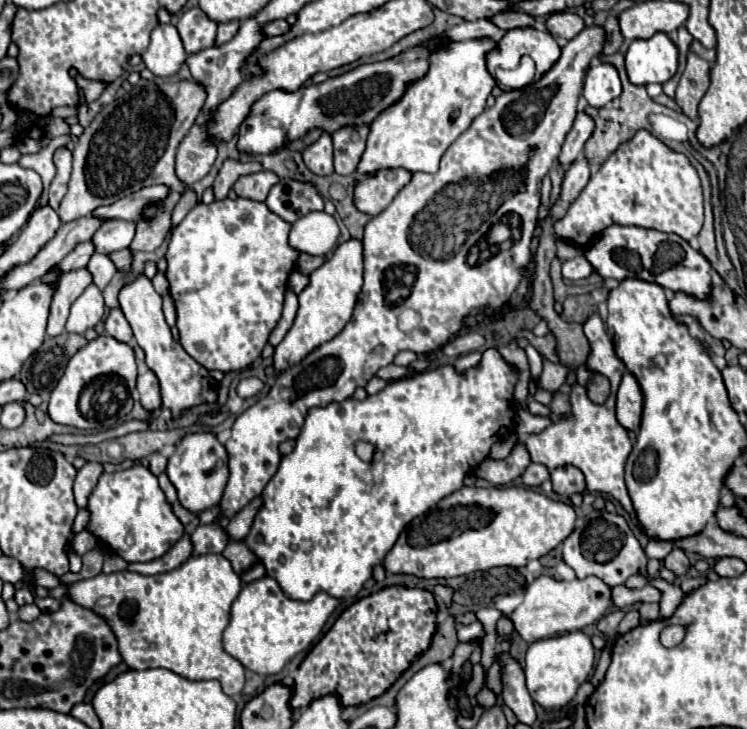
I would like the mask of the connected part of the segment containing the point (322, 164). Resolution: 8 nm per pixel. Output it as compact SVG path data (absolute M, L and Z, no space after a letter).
M321 134L321 138L303 150L303 160L313 174L329 176L333 174L333 144L329 134Z

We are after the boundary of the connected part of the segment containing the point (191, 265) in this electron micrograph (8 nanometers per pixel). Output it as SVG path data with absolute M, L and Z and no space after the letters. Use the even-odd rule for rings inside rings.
M227 198L211 202L209 206L199 202L173 230L165 258L169 264L167 280L177 308L179 342L185 352L207 370L243 370L261 356L271 330L281 318L287 278L299 256L287 242L289 230L291 224L279 220L279 216L269 212L263 202L243 198Z

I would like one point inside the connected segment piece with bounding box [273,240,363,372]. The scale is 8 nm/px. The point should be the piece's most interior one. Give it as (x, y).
(325, 306)

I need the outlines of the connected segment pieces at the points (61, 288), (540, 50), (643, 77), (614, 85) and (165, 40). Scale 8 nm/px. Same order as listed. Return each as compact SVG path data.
M87 268L65 272L59 278L57 292L53 294L51 308L49 308L49 320L47 320L47 334L57 336L65 330L65 322L69 316L69 308L73 300L91 284L91 274Z
M531 26L515 28L505 32L497 46L487 54L487 68L495 77L497 66L515 68L523 54L529 54L535 60L535 80L539 80L557 62L561 48L549 32L541 32Z
M657 32L647 40L635 40L625 52L625 66L633 84L667 82L677 72L677 48L667 34Z
M599 60L593 62L585 76L583 86L585 100L595 108L603 108L611 100L619 98L619 94L621 94L621 82L615 66Z
M159 24L151 32L151 42L143 52L145 66L161 78L175 76L181 64L187 60L179 32L173 24Z

